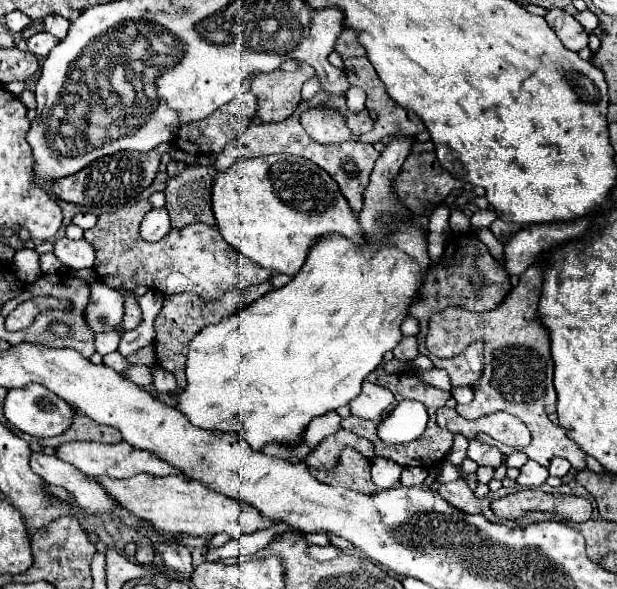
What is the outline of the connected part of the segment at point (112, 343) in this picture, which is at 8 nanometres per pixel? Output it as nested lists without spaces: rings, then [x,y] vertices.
[[[111,331],[111,333],[97,333],[95,335],[95,347],[101,355],[107,355],[111,351],[117,351],[119,345],[119,333]]]

